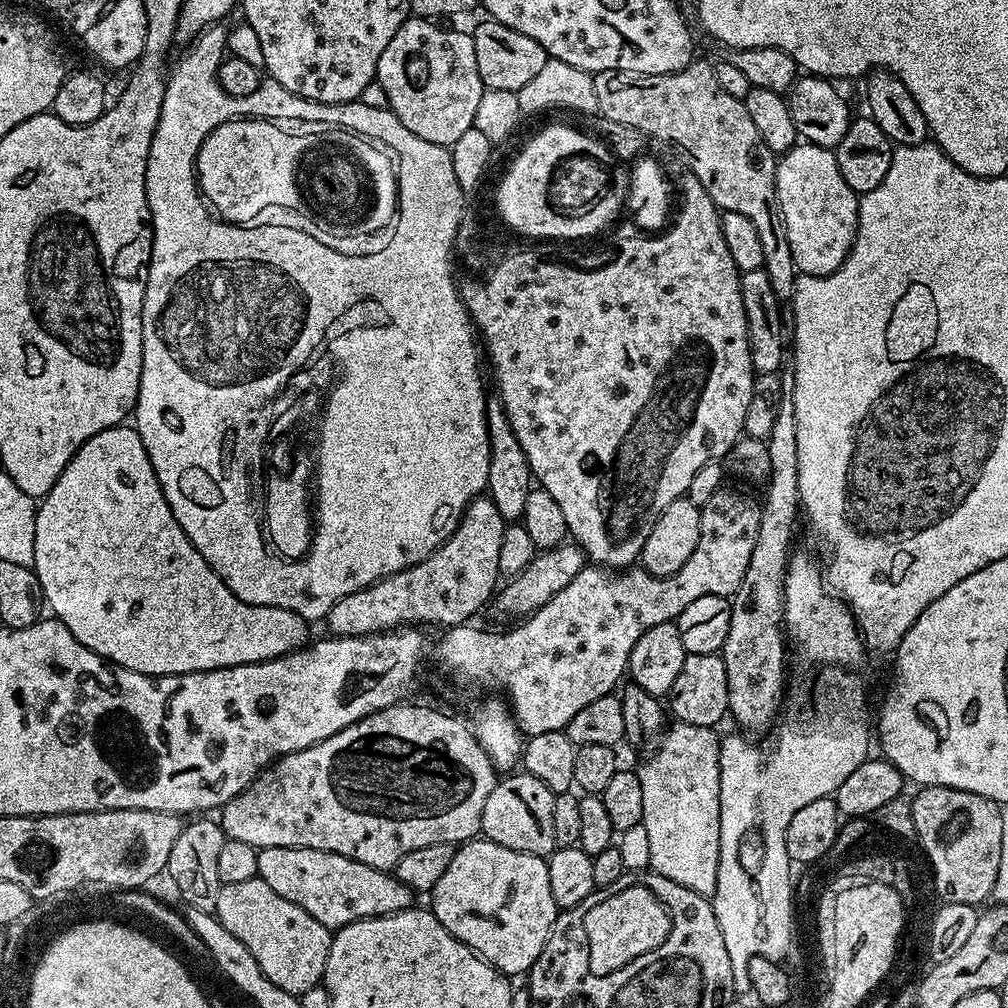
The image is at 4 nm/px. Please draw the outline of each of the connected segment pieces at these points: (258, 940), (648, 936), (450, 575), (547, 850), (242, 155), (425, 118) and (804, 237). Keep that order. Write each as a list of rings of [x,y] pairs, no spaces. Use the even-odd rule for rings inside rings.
[[[257,878],[223,885],[216,895],[214,915],[254,954],[258,966],[264,968],[264,976],[270,978],[274,986],[281,985],[282,990],[299,997],[312,985],[321,983],[328,957],[329,928],[322,926],[318,918],[311,919],[302,906],[288,904],[286,898],[270,890],[264,880]]]
[[[651,870],[633,871],[628,874],[628,882],[622,888],[612,890],[606,886],[606,894],[594,906],[586,908],[582,914],[582,934],[586,944],[586,958],[602,970],[610,970],[638,952],[658,952],[664,944],[668,922],[666,922],[666,902],[656,892],[652,882],[659,878]]]
[[[481,494],[476,499],[471,500],[468,503],[468,509],[460,516],[458,526],[450,534],[450,538],[447,540],[441,548],[435,548],[425,560],[418,562],[414,566],[409,568],[403,568],[401,572],[395,572],[389,576],[383,576],[376,583],[371,584],[368,588],[358,590],[354,594],[346,594],[346,598],[338,598],[338,602],[334,602],[334,606],[328,608],[328,614],[326,617],[326,625],[328,624],[328,632],[333,636],[369,636],[375,632],[387,632],[389,630],[399,630],[405,626],[425,626],[424,624],[444,624],[443,626],[464,626],[469,623],[468,620],[484,603],[493,599],[494,593],[497,591],[498,583],[501,579],[500,571],[498,570],[498,546],[502,542],[502,534],[504,533],[504,525],[506,521],[502,518],[502,514],[498,514],[498,506],[494,506],[491,496],[487,494]]]
[[[520,770],[508,774],[490,790],[490,798],[486,798],[486,806],[482,810],[480,832],[483,839],[493,840],[498,846],[506,846],[510,850],[518,850],[526,854],[545,858],[556,851],[554,842],[554,794],[538,778]]]
[[[237,118],[228,120],[224,124],[220,124],[217,128],[204,139],[199,152],[204,156],[204,162],[196,162],[196,172],[204,172],[204,180],[200,184],[206,184],[206,195],[203,196],[205,201],[213,204],[218,208],[218,212],[223,217],[234,218],[232,212],[254,212],[254,208],[260,206],[268,206],[268,204],[284,204],[284,206],[293,206],[300,209],[299,197],[296,194],[296,189],[299,187],[298,179],[292,175],[293,165],[295,164],[294,141],[291,136],[284,136],[284,132],[276,132],[272,121],[267,118]]]
[[[409,18],[378,58],[375,81],[386,90],[388,107],[418,138],[451,146],[473,128],[485,87],[474,58],[474,42],[465,32],[444,33],[428,18]]]
[[[797,142],[791,150],[779,157],[776,166],[776,193],[797,273],[806,276],[828,276],[834,270],[838,270],[838,266],[842,266],[842,262],[848,256],[856,237],[860,201],[858,193],[846,186],[846,178],[842,178],[835,151],[817,144]]]

